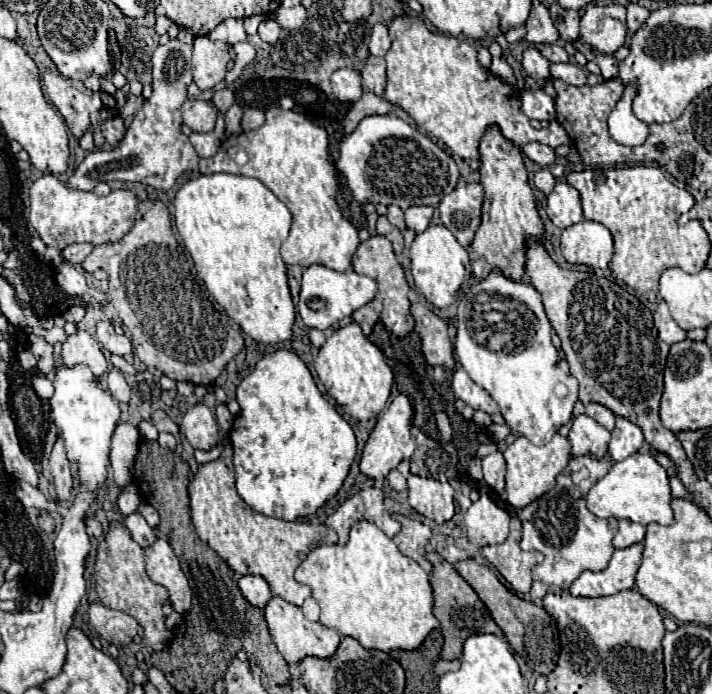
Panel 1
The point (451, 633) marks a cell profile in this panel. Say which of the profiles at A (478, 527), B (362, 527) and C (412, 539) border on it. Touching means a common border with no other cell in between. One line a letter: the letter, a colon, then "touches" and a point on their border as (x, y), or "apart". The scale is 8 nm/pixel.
A: apart
B: touches (432, 601)
C: touches (429, 562)

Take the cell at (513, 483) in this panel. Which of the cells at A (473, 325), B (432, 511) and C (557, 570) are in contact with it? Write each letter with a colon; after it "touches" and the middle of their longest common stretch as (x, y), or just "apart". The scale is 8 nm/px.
A: touches (534, 443)
B: apart
C: touches (550, 489)

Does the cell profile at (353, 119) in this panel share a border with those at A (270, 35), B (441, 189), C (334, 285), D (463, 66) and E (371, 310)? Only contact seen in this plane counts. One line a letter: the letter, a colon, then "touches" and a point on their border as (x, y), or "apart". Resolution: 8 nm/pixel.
A: apart
B: touches (365, 117)
C: apart
D: touches (387, 100)
E: apart

